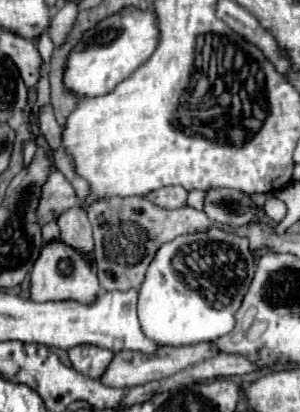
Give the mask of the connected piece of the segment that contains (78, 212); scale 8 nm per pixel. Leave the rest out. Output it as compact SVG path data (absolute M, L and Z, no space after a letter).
M72 207L68 209L66 213L62 213L58 217L58 227L60 227L60 239L64 243L70 243L70 247L74 247L76 251L82 251L82 255L86 255L86 259L90 259L90 265L96 269L94 265L94 239L92 239L92 227L90 227L90 221L86 217L86 211L82 207Z

